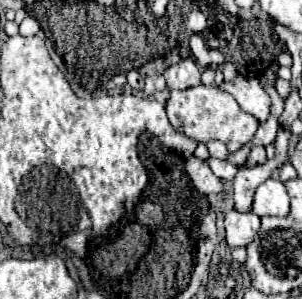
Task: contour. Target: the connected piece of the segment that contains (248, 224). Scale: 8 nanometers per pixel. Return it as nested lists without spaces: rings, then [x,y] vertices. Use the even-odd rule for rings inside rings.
[[[231,210],[225,214],[225,230],[227,230],[227,244],[231,248],[247,246],[255,234],[259,232],[261,220],[255,216],[255,212],[237,212]]]

